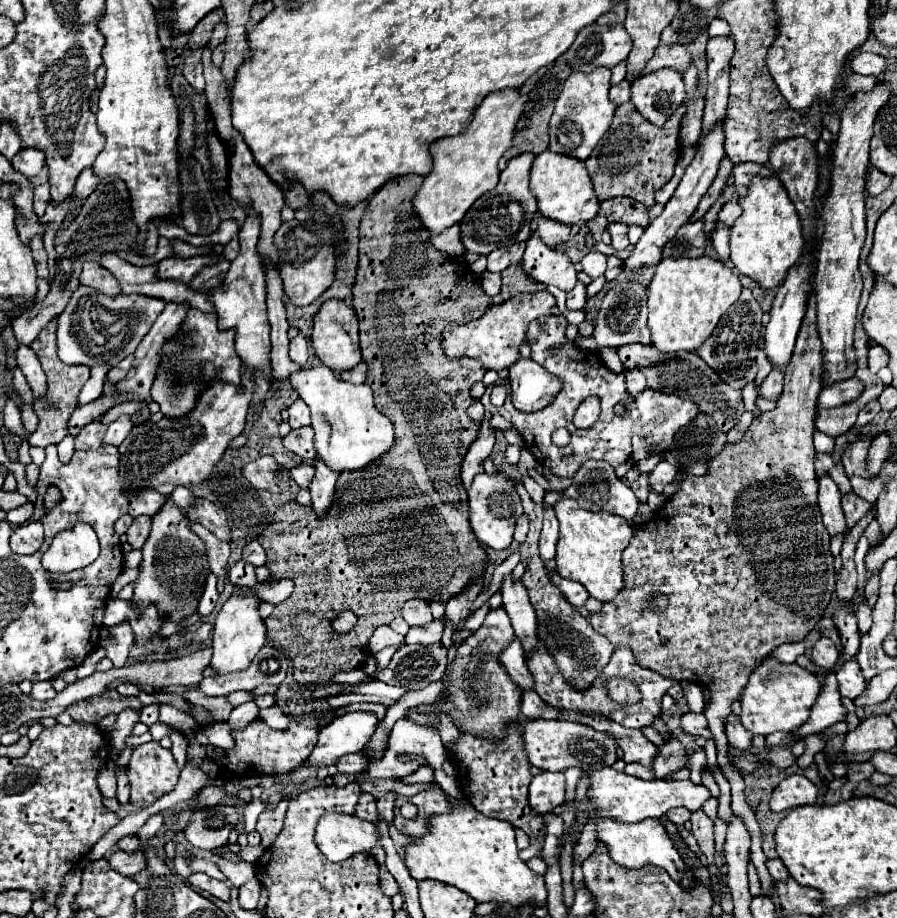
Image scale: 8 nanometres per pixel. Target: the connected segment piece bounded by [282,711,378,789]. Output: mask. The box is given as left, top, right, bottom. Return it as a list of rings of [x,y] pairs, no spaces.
[[[358,711],[358,713],[346,713],[342,717],[332,719],[328,725],[324,725],[320,729],[316,749],[312,751],[312,757],[308,757],[308,763],[312,763],[312,765],[310,767],[304,767],[304,765],[296,767],[296,771],[292,771],[292,773],[286,775],[286,779],[284,779],[282,785],[286,789],[292,789],[294,785],[304,783],[308,777],[312,777],[314,773],[318,773],[322,767],[334,765],[342,755],[346,755],[346,753],[360,753],[368,745],[368,741],[372,739],[376,727],[378,727],[378,719],[376,719],[374,713],[362,713],[362,711]]]

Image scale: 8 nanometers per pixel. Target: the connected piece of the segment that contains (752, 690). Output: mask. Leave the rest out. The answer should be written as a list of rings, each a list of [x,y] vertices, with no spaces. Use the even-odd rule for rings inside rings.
[[[768,657],[754,667],[744,691],[740,693],[740,703],[742,703],[740,721],[754,735],[770,735],[776,731],[790,733],[808,719],[808,713],[818,693],[820,693],[820,681],[814,673],[802,669],[796,663],[786,665],[774,657]],[[778,671],[792,671],[792,673],[778,673]]]

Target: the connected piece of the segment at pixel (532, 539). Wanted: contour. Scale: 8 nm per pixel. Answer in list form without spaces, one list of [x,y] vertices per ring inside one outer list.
[[[516,483],[516,489],[520,489],[520,499],[522,499],[524,511],[526,511],[528,519],[530,519],[530,533],[528,533],[526,541],[520,545],[522,563],[528,565],[528,569],[526,569],[524,577],[522,577],[522,583],[528,589],[530,601],[532,601],[534,611],[538,615],[538,635],[548,645],[548,651],[554,655],[554,659],[556,659],[560,671],[564,673],[564,677],[572,685],[576,685],[578,689],[588,689],[588,685],[592,685],[592,681],[596,679],[596,667],[604,667],[610,661],[614,645],[608,643],[606,637],[596,633],[592,629],[592,625],[588,623],[588,619],[584,619],[566,601],[566,597],[560,593],[560,589],[556,585],[552,585],[552,581],[548,579],[548,573],[544,569],[544,561],[538,555],[538,537],[540,537],[540,531],[542,531],[544,509],[530,499],[530,495],[524,489],[522,483]]]

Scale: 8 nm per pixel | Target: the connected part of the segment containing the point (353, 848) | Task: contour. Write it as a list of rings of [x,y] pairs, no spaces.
[[[324,813],[318,821],[314,841],[330,861],[338,863],[362,851],[370,853],[378,845],[376,823],[346,813]]]

